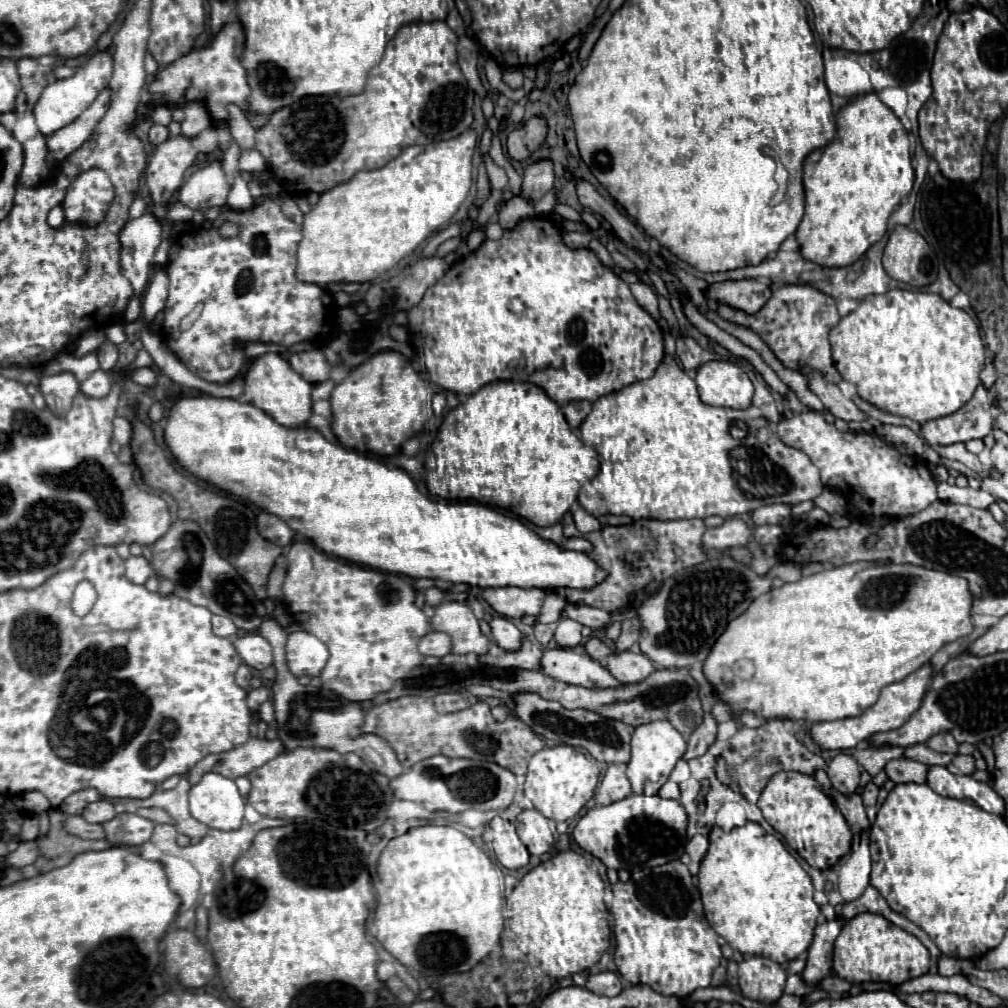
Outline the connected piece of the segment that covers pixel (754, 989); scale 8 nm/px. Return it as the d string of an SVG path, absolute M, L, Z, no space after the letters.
M751 956L739 964L739 988L741 994L761 1002L773 1004L783 996L787 974L785 970L763 956Z

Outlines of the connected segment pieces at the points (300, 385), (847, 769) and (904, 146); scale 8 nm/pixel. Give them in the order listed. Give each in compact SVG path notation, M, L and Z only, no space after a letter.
M263 354L259 356L251 368L245 374L245 392L243 400L261 408L265 414L269 414L275 422L279 422L285 428L299 428L305 426L311 418L311 384L303 380L285 358L279 354Z
M837 754L829 764L827 764L827 774L835 790L841 794L851 794L859 786L859 764L855 762L853 756L849 754Z
M875 92L853 98L837 112L837 136L833 142L813 150L803 162L805 216L795 232L797 244L801 244L801 256L829 268L841 268L857 262L869 246L885 236L887 220L895 206L909 196L913 178L915 172L911 168L909 138L899 118L879 100Z

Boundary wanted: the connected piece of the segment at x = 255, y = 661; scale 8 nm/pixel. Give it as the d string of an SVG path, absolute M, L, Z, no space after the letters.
M249 632L243 638L235 638L235 650L249 668L263 670L273 664L271 644L255 632Z

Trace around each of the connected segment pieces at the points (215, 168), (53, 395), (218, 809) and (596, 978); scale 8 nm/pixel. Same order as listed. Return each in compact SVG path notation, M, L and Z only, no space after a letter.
M219 162L197 168L181 186L179 202L191 210L203 206L225 206L229 194L229 184L225 182L225 172Z
M71 372L43 376L39 382L39 390L47 402L47 408L53 408L57 416L65 416L65 412L69 410L69 404L79 392L79 380Z
M205 774L201 778L199 784L195 784L189 792L189 810L193 814L193 818L197 818L199 822L207 824L211 830L221 830L221 832L231 832L237 830L239 826L243 826L245 820L245 806L249 804L249 794L251 794L251 780L249 774L247 776L239 776L239 778L229 778L229 776L221 776L221 774Z
M615 972L589 974L585 988L595 992L595 994L603 994L603 996L617 996L623 990L621 980L619 980L619 976Z

